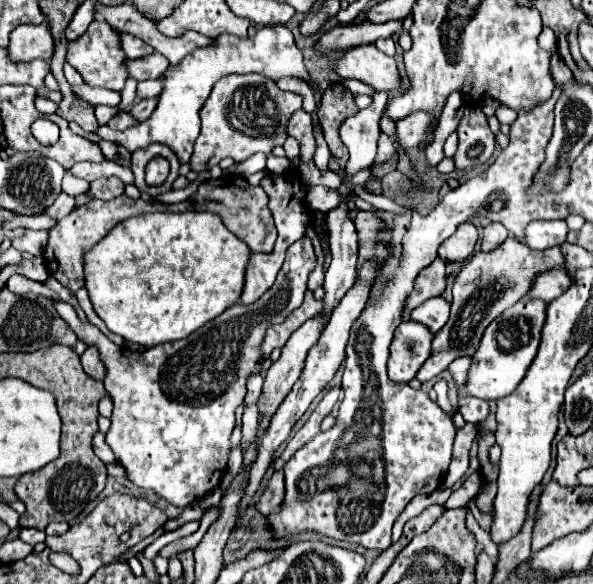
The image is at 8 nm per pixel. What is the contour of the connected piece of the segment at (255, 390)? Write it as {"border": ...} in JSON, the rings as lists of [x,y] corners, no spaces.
{"border":[[[250,376],[250,380],[248,380],[248,394],[244,398],[244,408],[258,402],[258,398],[262,394],[262,380],[264,380],[262,376]]]}

